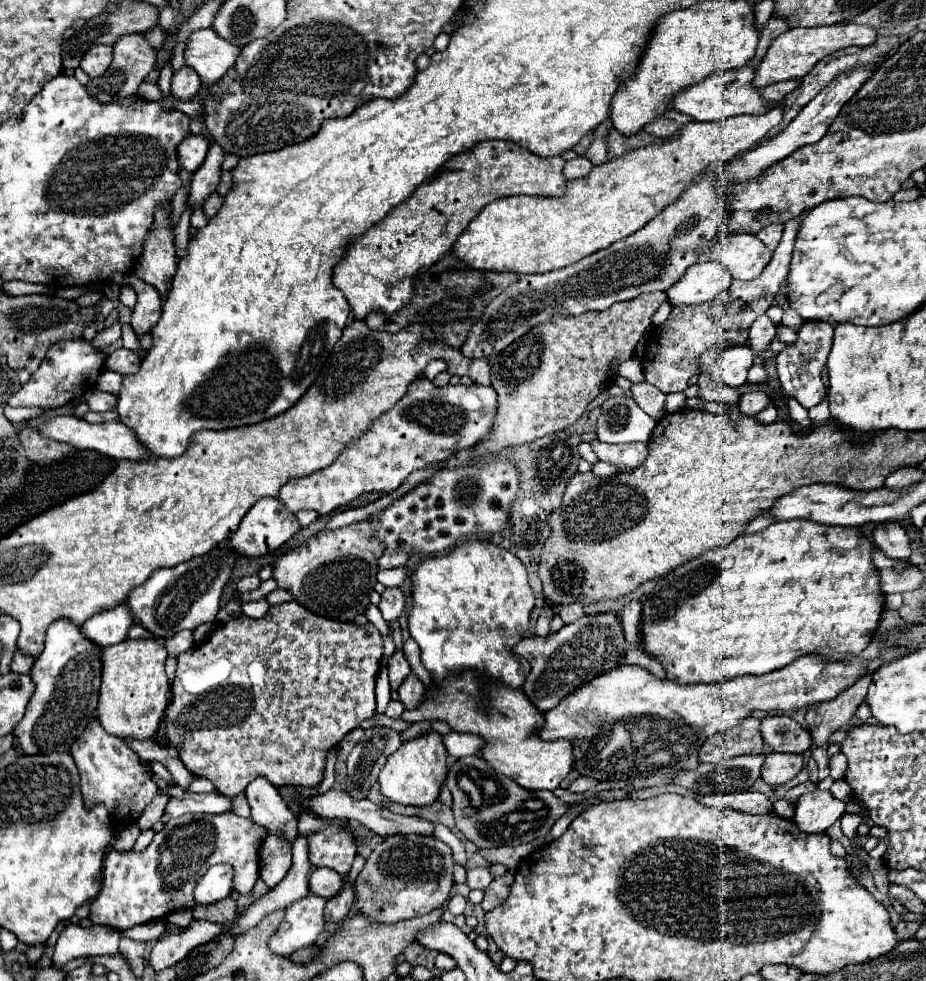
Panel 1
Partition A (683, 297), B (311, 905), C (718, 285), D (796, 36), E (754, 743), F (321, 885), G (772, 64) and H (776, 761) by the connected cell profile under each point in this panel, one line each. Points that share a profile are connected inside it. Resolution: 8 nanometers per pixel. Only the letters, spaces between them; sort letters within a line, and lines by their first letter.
A C
B
D G
E
F
H

